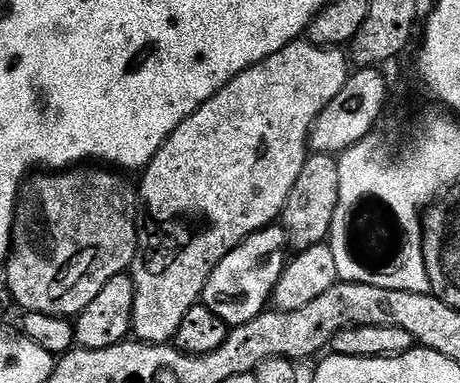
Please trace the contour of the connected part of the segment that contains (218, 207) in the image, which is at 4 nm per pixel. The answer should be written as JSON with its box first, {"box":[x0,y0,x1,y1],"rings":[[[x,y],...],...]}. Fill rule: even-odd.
{"box":[128,40,351,344],"rings":[[[308,40],[293,42],[280,48],[280,52],[276,52],[276,56],[268,56],[268,60],[260,60],[260,64],[240,72],[240,76],[236,76],[224,88],[220,88],[220,92],[216,92],[216,96],[212,96],[196,112],[192,112],[192,116],[188,116],[176,128],[176,132],[172,132],[172,136],[168,136],[166,143],[159,148],[154,159],[140,174],[140,178],[142,178],[140,202],[144,207],[145,214],[138,232],[138,247],[134,263],[130,265],[128,271],[130,279],[134,281],[134,307],[130,325],[133,337],[137,341],[159,344],[173,343],[177,339],[180,323],[188,313],[188,308],[199,305],[204,288],[208,284],[216,264],[220,264],[220,260],[224,260],[224,256],[228,256],[228,252],[235,250],[245,238],[265,230],[268,226],[275,225],[281,219],[282,209],[288,200],[288,192],[292,192],[292,184],[296,184],[296,176],[300,176],[300,168],[304,168],[308,157],[310,129],[316,124],[320,112],[324,112],[324,108],[328,108],[328,104],[332,104],[336,92],[340,92],[340,88],[344,88],[346,79],[350,77],[351,73],[347,55],[341,49],[313,46]]]}

